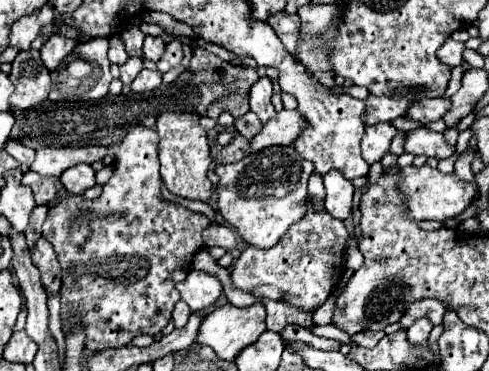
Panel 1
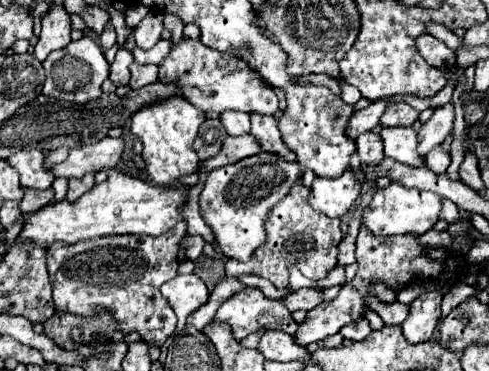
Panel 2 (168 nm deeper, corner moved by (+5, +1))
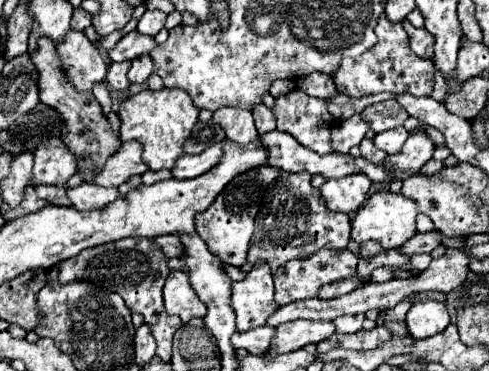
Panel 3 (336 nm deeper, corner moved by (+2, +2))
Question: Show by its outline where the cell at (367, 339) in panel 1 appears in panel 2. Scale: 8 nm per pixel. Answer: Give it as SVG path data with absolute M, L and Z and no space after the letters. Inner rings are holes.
M360 320L356 324L348 324L340 330L340 334L346 338L346 340L352 340L352 342L362 342L366 340L370 334L372 334L372 328L368 324L368 320Z

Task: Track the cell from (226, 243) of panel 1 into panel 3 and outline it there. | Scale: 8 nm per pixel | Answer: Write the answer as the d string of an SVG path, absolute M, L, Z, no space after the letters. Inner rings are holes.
M161 235L161 237L155 237L153 241L161 247L161 251L167 257L181 257L183 255L183 245L179 241L179 235Z

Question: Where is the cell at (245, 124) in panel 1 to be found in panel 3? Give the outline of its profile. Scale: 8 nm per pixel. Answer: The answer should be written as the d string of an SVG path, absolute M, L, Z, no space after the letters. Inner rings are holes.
M233 107L217 109L213 113L213 121L217 125L221 125L221 129L227 135L227 139L231 139L231 141L235 141L239 145L253 143L259 137L259 133L255 129L255 123L253 123L251 111L233 109Z

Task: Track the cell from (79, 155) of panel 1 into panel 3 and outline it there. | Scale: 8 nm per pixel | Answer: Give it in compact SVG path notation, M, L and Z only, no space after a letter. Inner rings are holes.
M129 141L123 143L121 149L109 157L105 169L99 175L93 175L93 163L89 161L81 161L79 163L79 171L85 175L87 183L97 183L103 187L119 187L123 183L127 183L131 177L135 175L143 175L149 167L143 163L141 159L141 145L137 145L137 141Z

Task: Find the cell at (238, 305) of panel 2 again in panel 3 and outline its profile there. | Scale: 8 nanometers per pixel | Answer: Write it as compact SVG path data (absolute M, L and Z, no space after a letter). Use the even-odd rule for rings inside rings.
M257 263L243 281L233 283L231 305L237 315L237 331L249 331L267 323L279 307L273 299L273 277L269 265Z

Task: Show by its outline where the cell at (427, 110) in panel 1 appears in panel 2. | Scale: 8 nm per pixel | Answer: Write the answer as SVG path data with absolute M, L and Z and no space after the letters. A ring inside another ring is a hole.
M394 102L394 104L388 104L380 124L382 126L412 126L418 120L418 116L420 112L414 110L410 104Z

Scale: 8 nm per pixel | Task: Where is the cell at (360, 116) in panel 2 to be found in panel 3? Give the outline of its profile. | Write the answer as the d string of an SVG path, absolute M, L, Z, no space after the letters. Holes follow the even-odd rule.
M353 115L349 119L339 121L331 133L333 151L335 153L349 153L349 149L353 145L359 145L363 141L367 131L369 131L369 125L361 119L361 115Z

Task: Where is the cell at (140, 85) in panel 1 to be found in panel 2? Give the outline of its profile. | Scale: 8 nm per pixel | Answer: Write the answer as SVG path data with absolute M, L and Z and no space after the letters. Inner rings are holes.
M134 62L134 64L130 66L130 74L132 74L132 78L130 78L130 88L132 88L132 90L138 90L138 88L142 88L142 86L152 84L152 82L158 80L158 66L154 66L154 64L142 66L142 64L136 64L136 62Z

